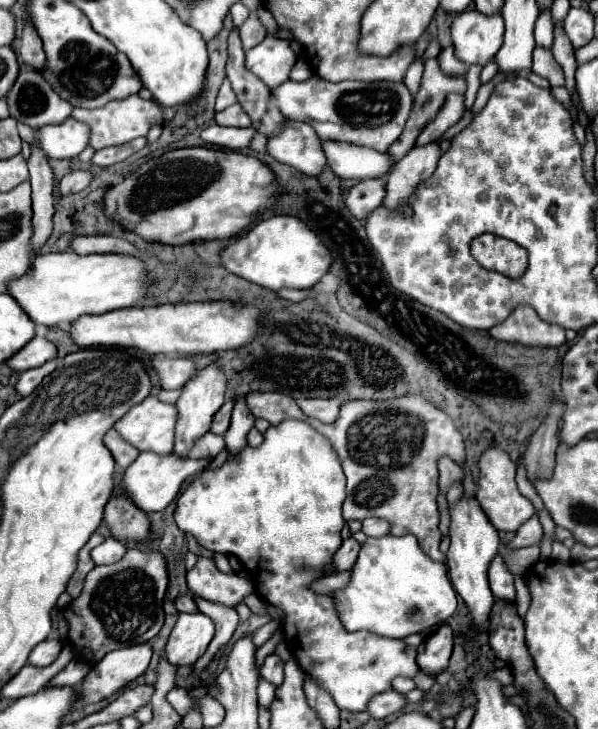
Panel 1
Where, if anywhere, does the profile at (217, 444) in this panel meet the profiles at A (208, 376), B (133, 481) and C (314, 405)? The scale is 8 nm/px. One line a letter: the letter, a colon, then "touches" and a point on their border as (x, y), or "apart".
A: touches (195, 441)
B: touches (199, 459)
C: apart

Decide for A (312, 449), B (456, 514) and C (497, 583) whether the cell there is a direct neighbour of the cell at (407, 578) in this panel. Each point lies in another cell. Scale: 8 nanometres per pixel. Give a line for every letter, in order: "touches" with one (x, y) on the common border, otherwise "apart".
A: touches (359, 630)
B: touches (449, 579)
C: apart

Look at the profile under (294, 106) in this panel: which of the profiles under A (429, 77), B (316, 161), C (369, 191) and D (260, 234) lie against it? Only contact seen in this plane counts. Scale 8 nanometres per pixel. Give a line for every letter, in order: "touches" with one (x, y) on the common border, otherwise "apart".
A: touches (403, 127)
B: touches (307, 124)
C: apart
D: apart

